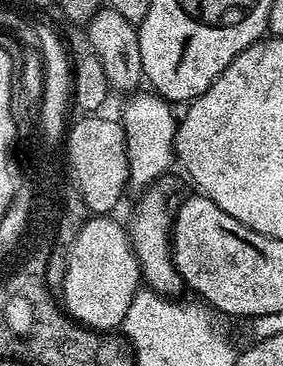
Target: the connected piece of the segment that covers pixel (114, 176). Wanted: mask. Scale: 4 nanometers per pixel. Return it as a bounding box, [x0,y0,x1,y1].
[64,116,128,216]

